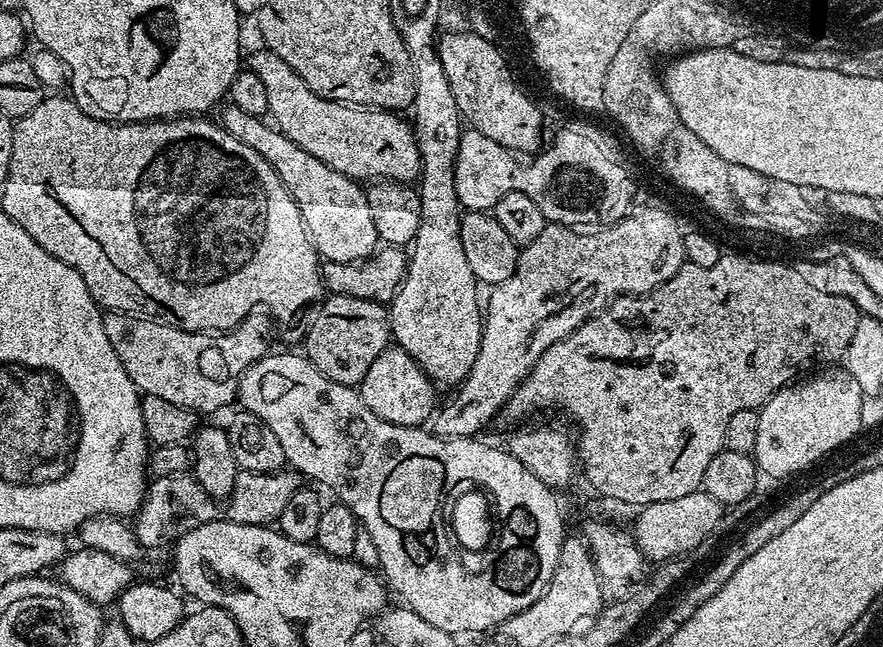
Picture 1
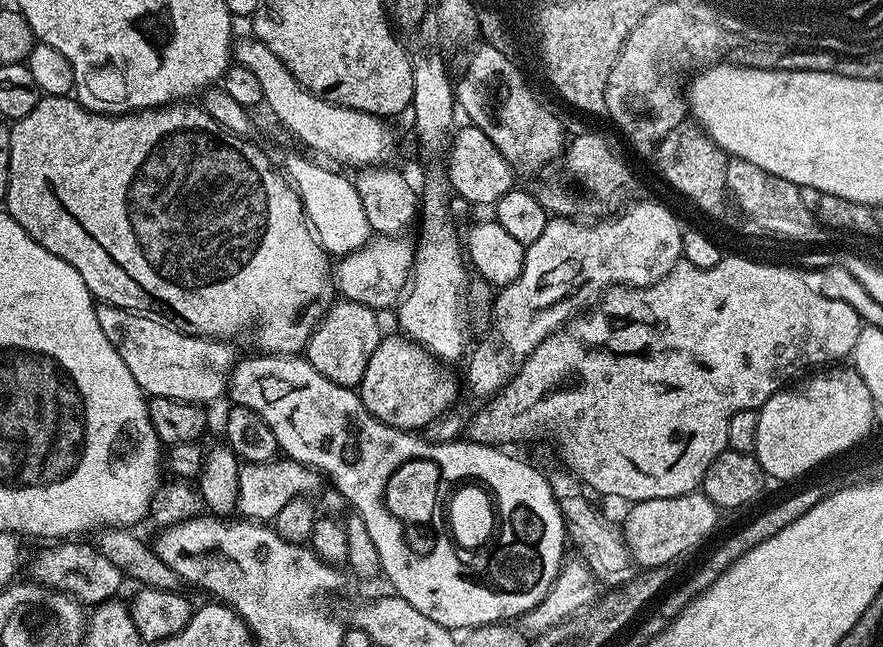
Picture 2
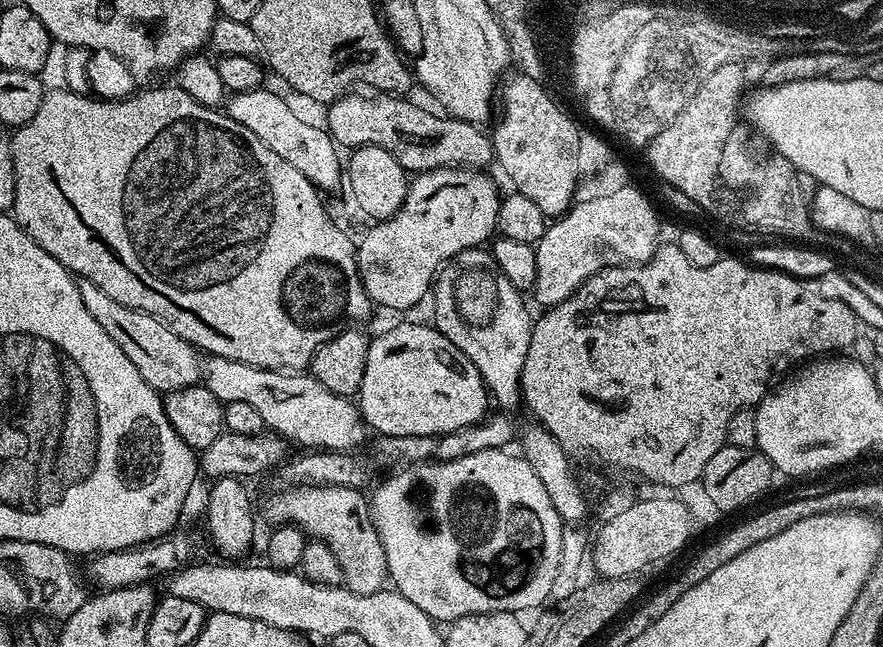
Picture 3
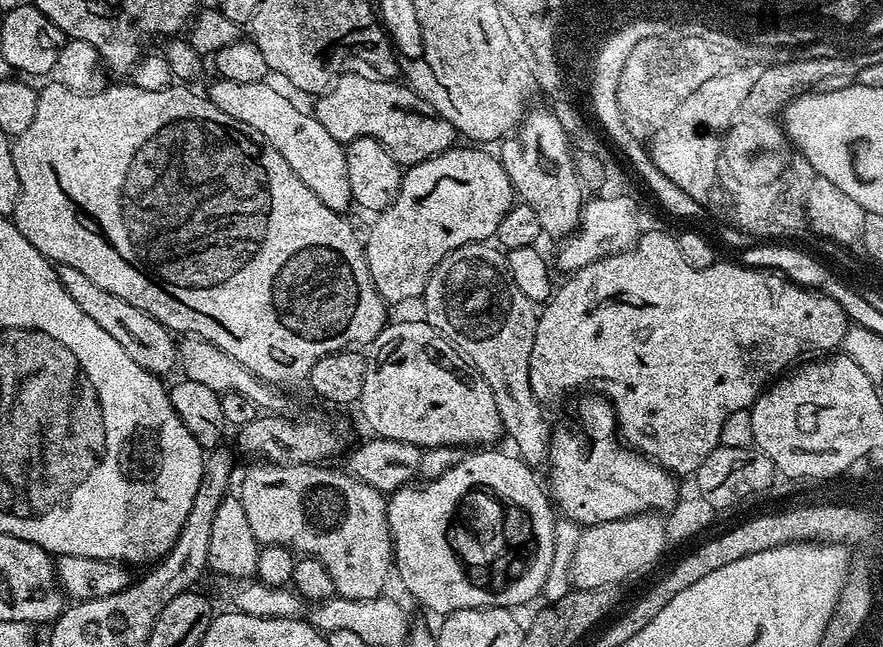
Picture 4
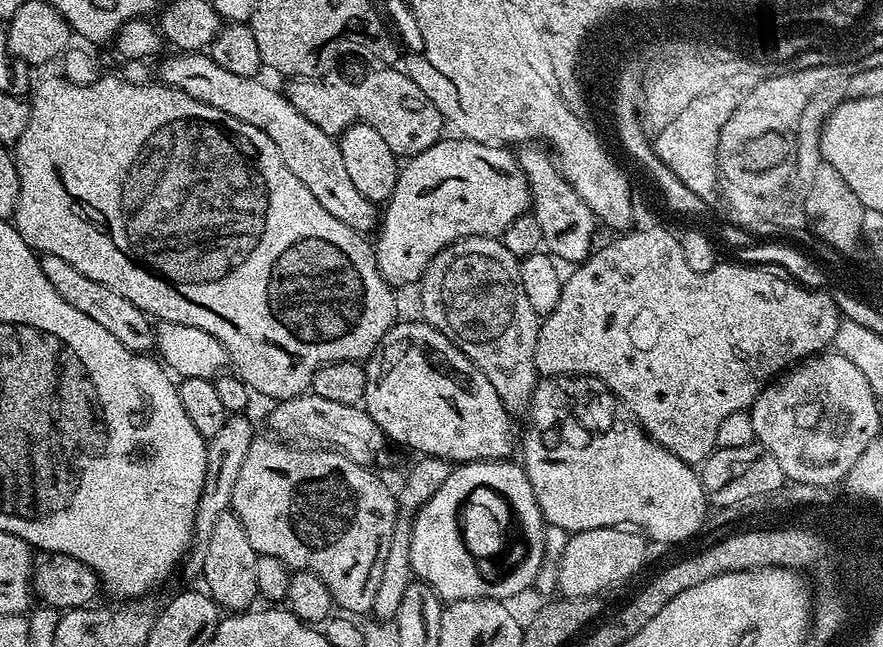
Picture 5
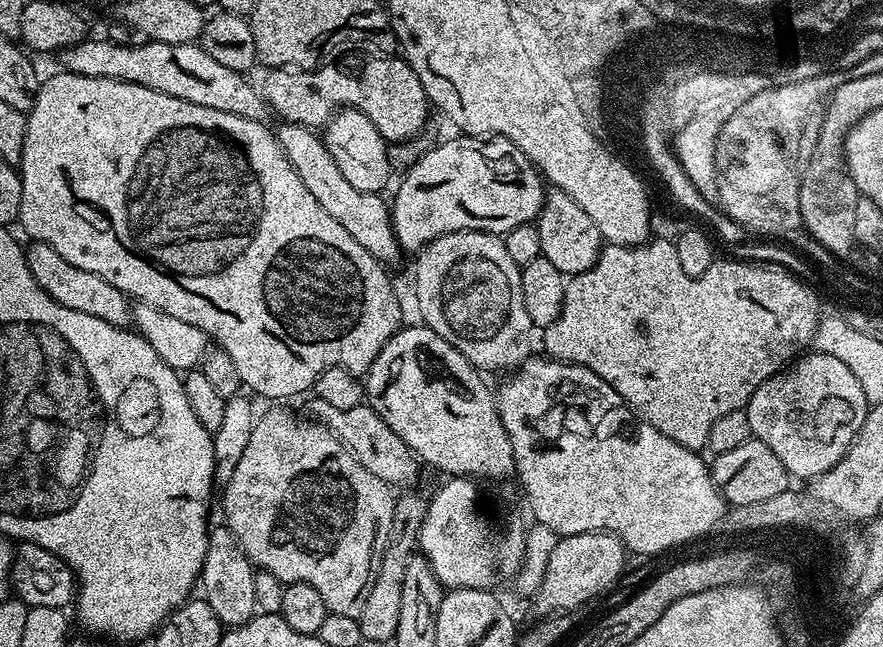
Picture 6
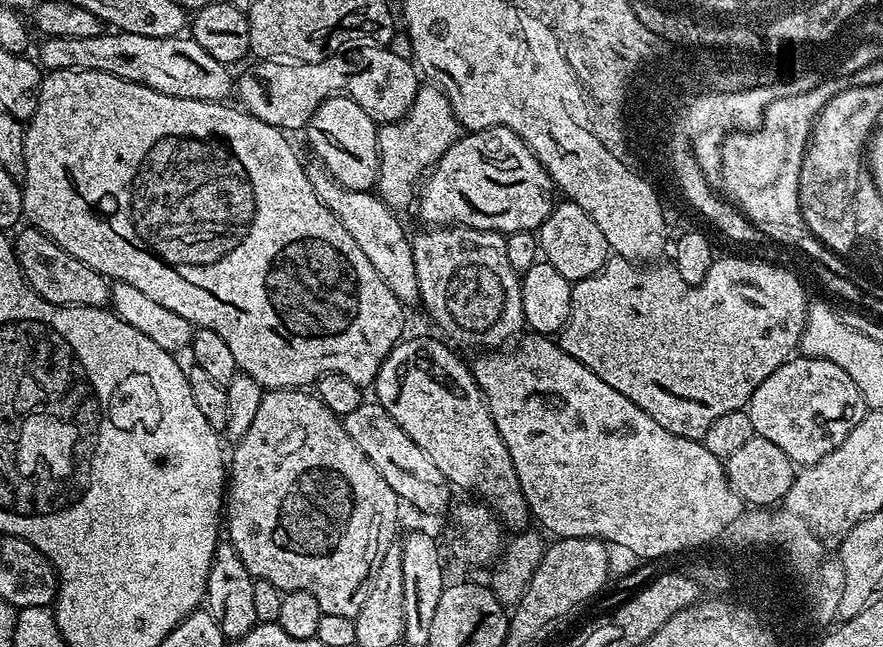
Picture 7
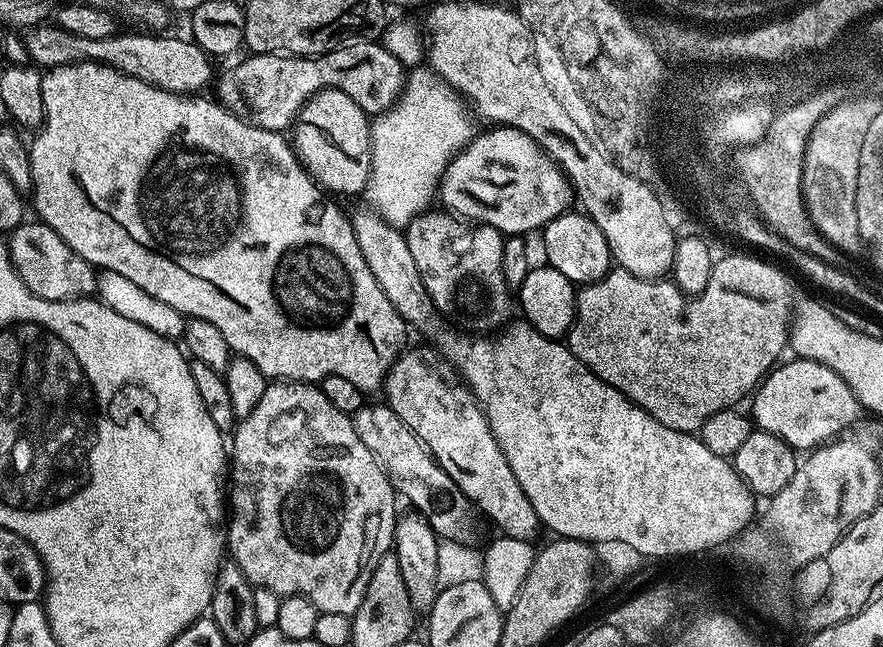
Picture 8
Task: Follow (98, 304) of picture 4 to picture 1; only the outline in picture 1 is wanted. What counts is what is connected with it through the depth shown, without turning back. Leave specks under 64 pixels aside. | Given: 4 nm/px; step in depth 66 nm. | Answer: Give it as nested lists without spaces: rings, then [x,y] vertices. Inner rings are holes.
[[[105,311],[102,323],[114,354],[122,362],[126,374],[144,396],[166,398],[174,406],[190,411],[216,412],[237,399],[242,374],[254,362],[269,355],[268,335],[274,324],[267,315],[249,314],[223,334],[201,330],[187,332],[175,324],[166,324],[139,314]]]

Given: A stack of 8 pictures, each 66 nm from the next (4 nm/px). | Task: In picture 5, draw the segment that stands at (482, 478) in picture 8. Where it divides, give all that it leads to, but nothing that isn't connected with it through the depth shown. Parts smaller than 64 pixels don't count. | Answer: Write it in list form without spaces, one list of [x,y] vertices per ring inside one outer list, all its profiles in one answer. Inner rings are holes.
[[[397,322],[388,331],[387,343],[379,349],[378,354],[373,355],[367,361],[368,377],[366,378],[366,394],[362,401],[363,409],[368,412],[370,418],[384,431],[387,439],[393,445],[394,443],[409,444],[416,451],[416,454],[437,456],[443,460],[451,460],[453,465],[456,466],[461,464],[475,464],[477,460],[508,460],[512,452],[513,417],[506,410],[506,406],[502,402],[498,390],[494,390],[494,386],[490,386],[490,378],[486,378],[486,374],[482,374],[482,370],[478,370],[478,366],[474,366],[474,362],[470,362],[470,358],[466,358],[466,354],[462,354],[462,350],[458,346],[454,346],[444,335],[436,328],[428,325],[427,322],[419,323],[404,324],[404,322]]]

